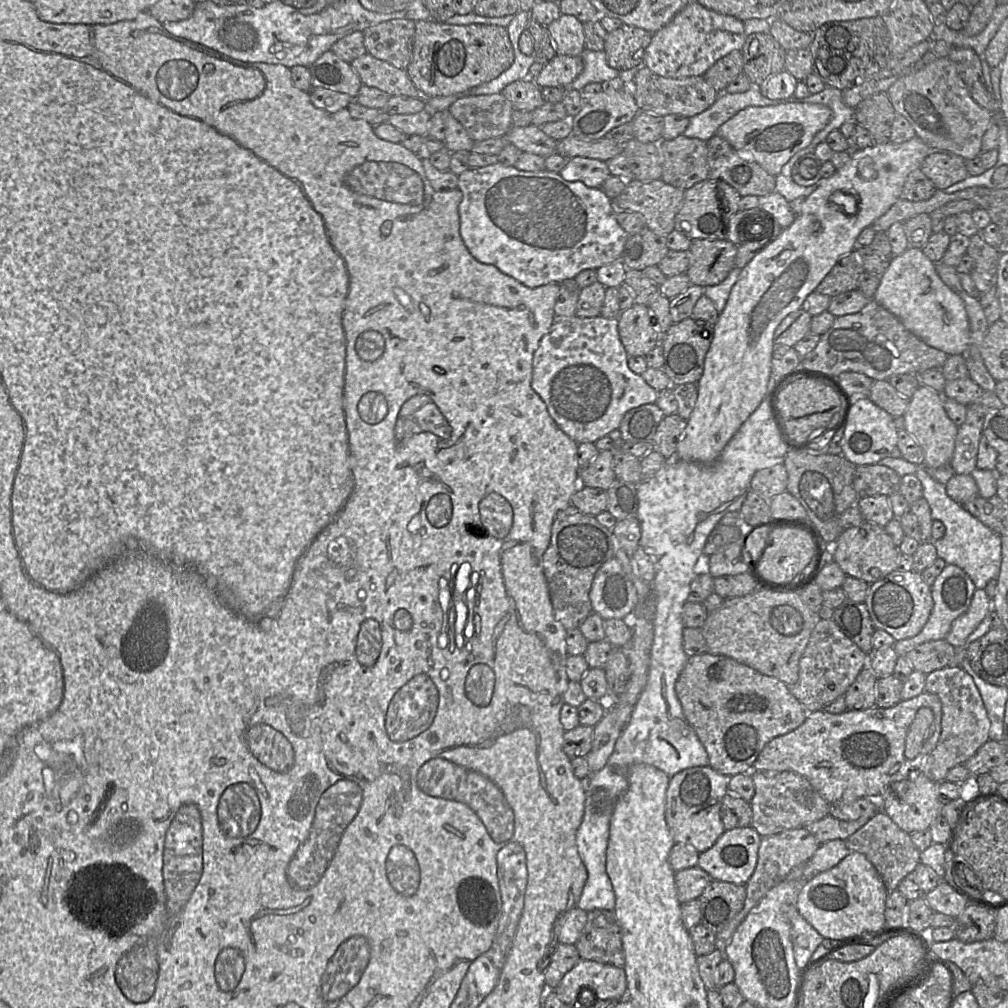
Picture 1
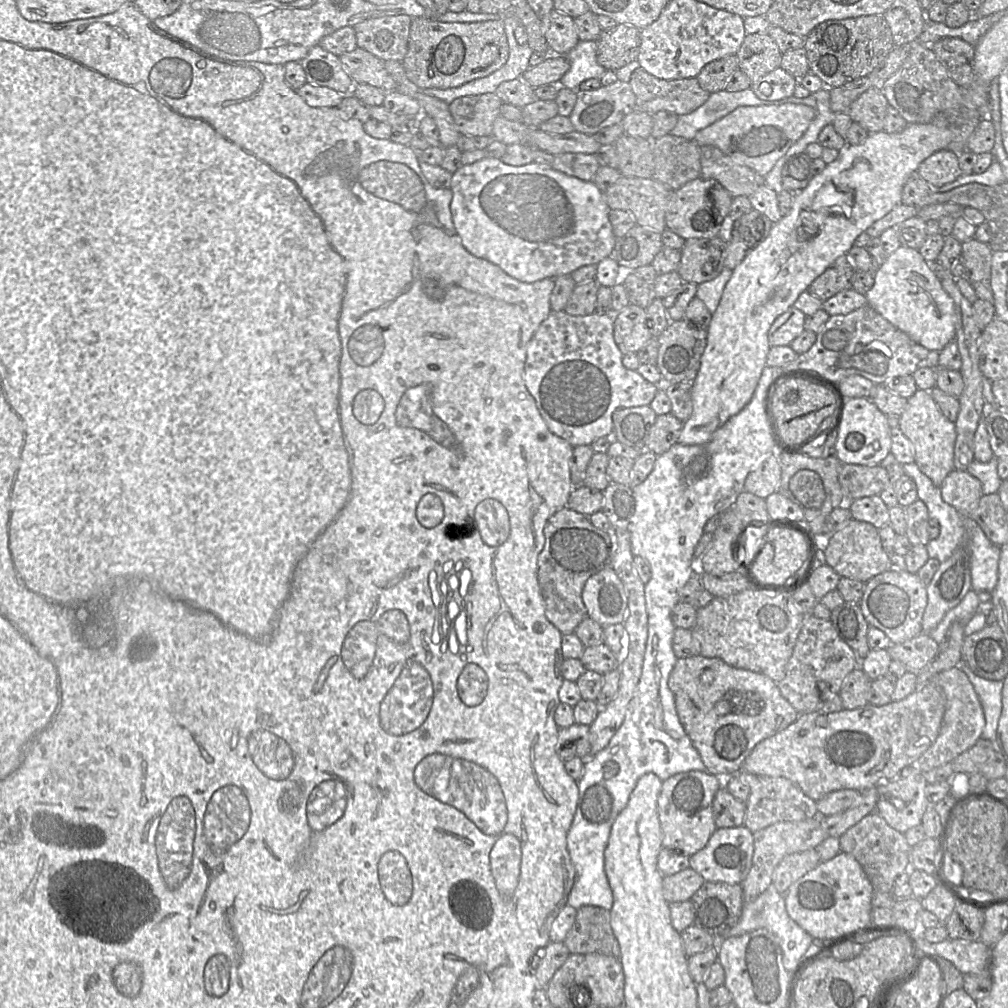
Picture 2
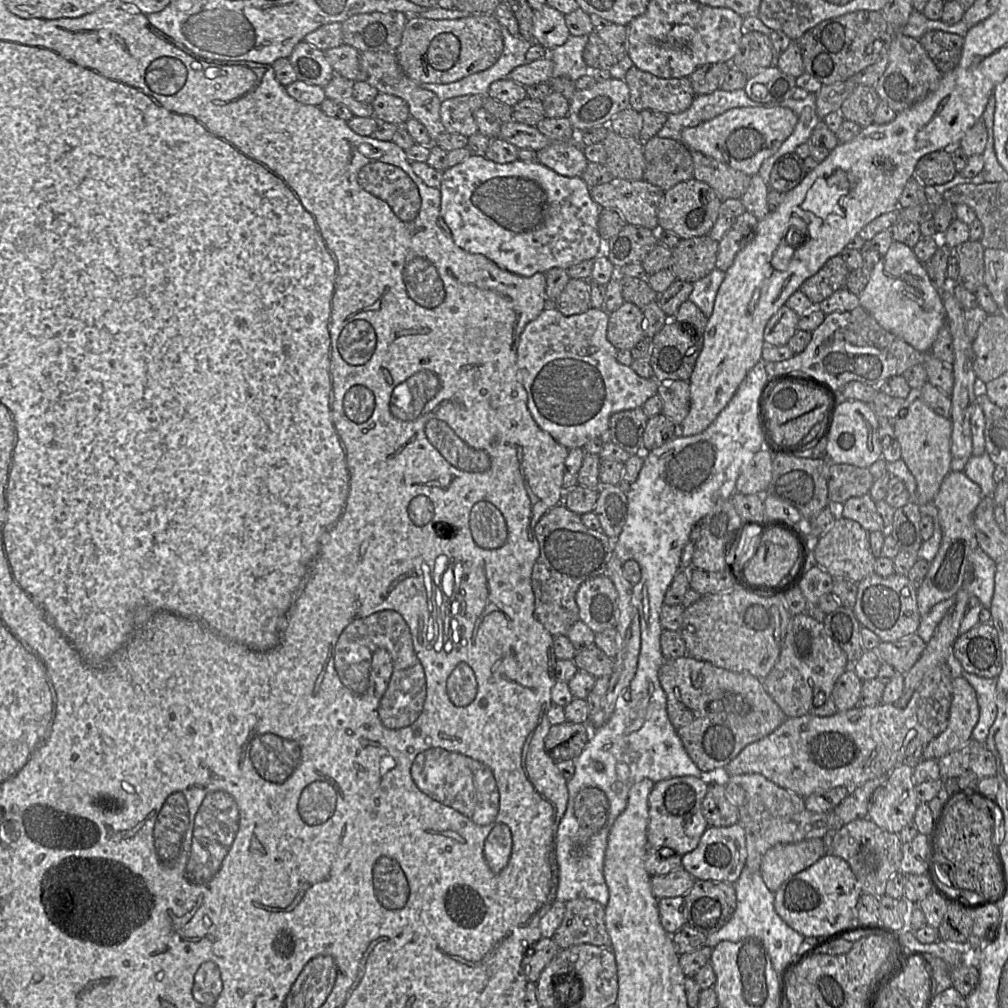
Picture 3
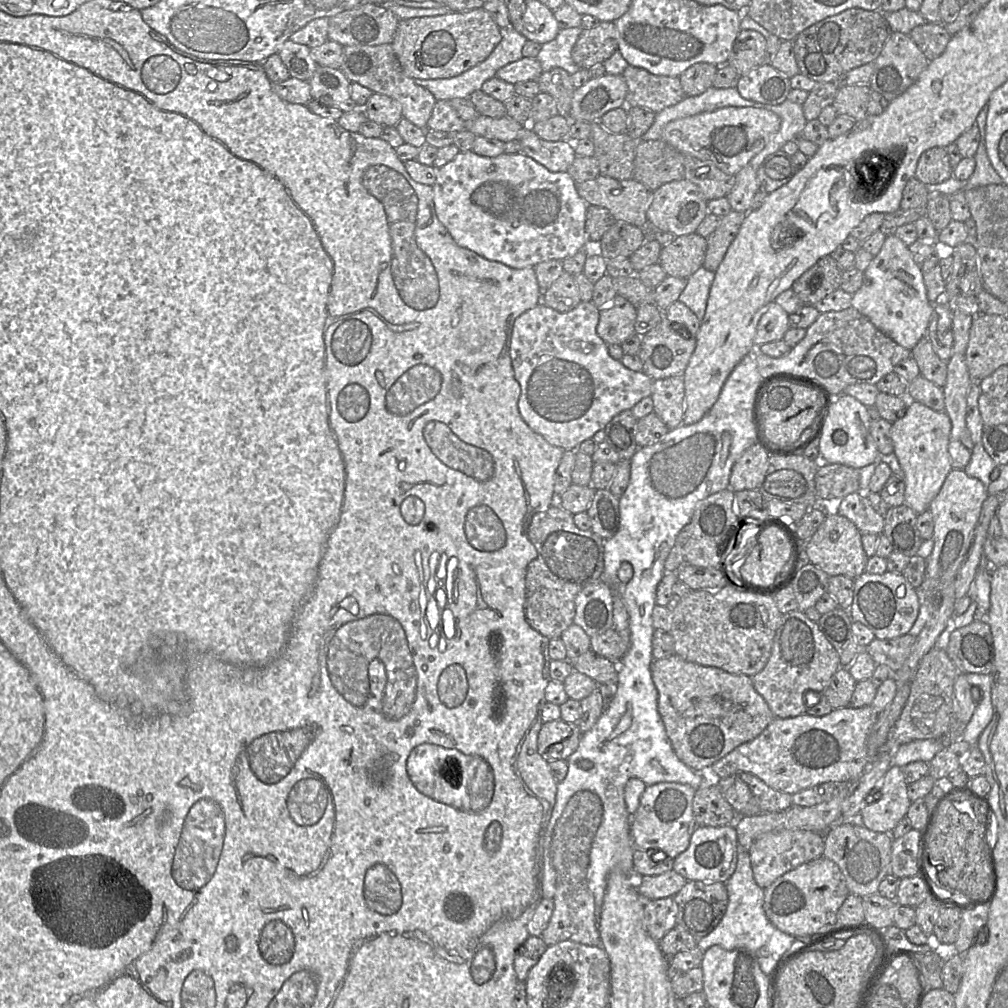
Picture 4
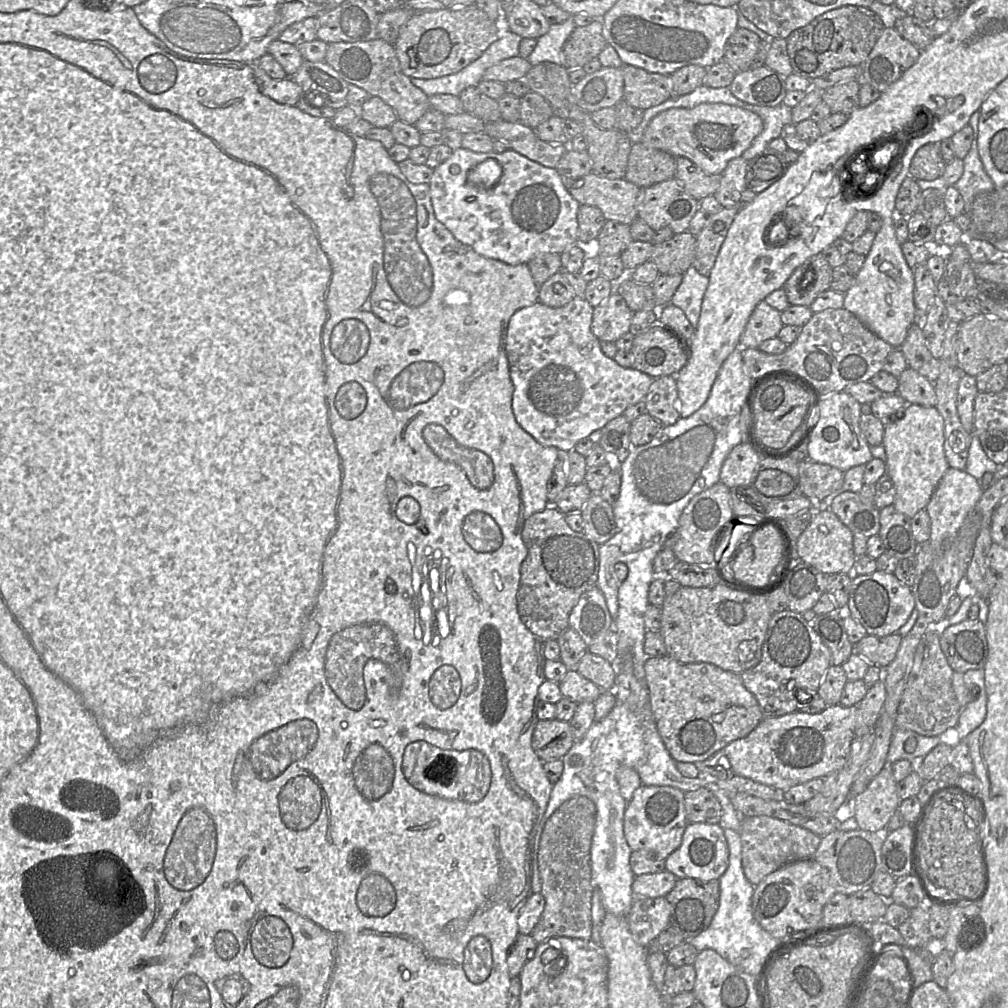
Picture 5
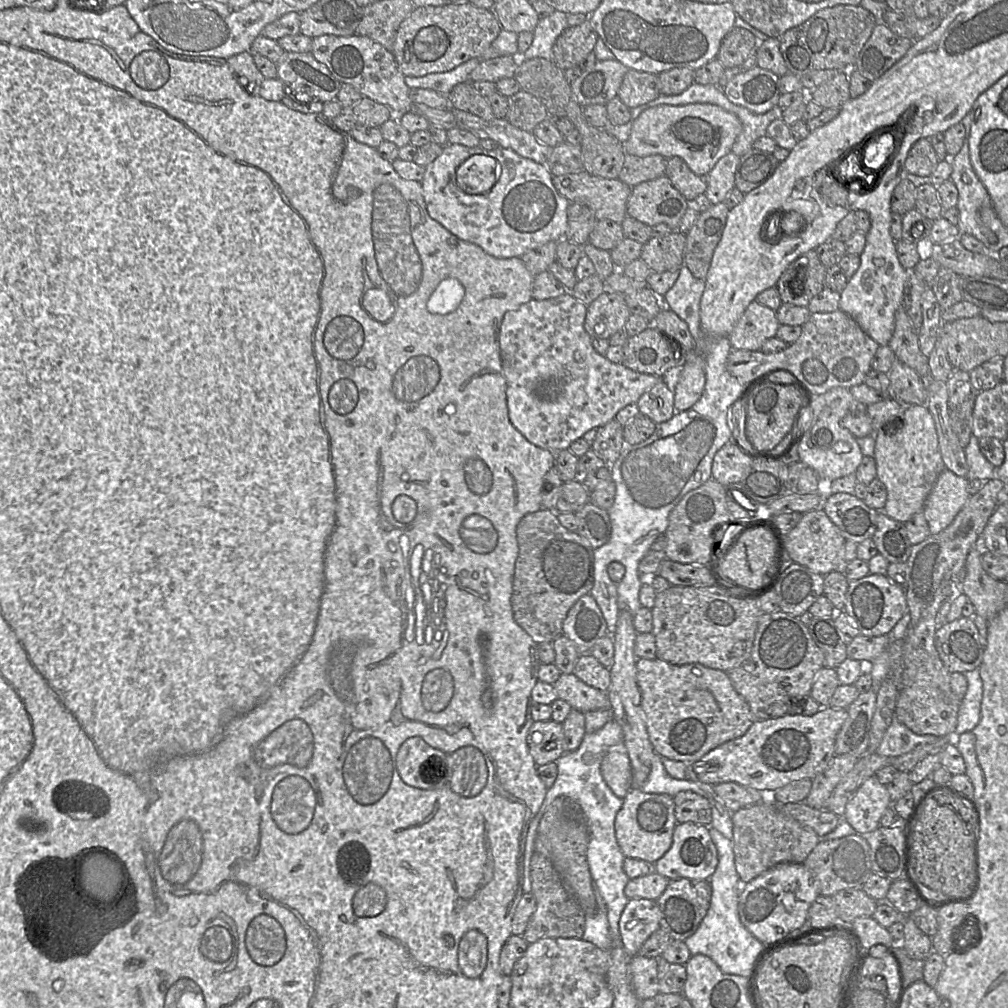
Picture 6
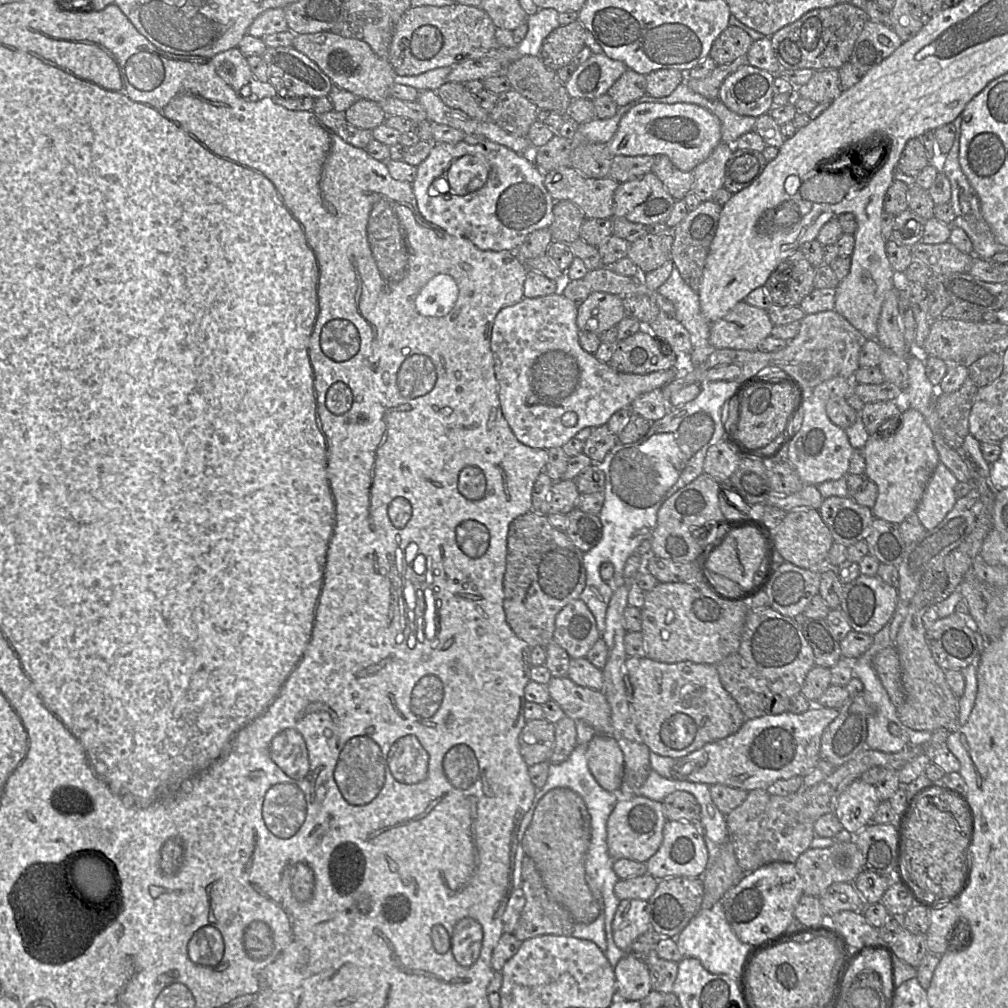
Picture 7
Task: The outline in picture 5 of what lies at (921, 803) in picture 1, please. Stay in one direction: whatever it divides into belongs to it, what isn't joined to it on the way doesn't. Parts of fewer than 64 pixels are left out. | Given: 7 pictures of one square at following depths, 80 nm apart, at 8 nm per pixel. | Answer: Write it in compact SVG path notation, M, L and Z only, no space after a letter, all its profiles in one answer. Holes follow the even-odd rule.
M887 764L861 794L848 799L846 808L853 812L859 829L885 834L887 823L891 816L898 811L900 802L897 782L892 775L891 764Z

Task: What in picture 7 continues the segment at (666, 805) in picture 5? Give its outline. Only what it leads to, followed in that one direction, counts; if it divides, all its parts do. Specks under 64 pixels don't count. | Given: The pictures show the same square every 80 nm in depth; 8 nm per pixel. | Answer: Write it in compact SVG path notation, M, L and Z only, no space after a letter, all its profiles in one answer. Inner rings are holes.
M641 795L619 799L606 823L608 853L614 860L630 859L645 863L660 847L667 822L662 803Z

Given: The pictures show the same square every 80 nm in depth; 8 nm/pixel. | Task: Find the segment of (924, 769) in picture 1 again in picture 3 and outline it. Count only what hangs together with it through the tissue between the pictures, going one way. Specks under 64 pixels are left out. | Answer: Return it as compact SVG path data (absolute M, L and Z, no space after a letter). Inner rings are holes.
M955 676L952 680L952 704L948 725L945 731L925 746L923 760L938 760L941 757L962 748L972 739L972 731L979 720L979 705L975 689L963 676Z

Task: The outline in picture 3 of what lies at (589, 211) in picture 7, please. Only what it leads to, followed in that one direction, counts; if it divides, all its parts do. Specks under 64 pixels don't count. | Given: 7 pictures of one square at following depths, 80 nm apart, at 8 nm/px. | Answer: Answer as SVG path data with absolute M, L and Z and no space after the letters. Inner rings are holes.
M614 178L589 187L589 193L601 207L617 210L627 224L659 230L657 212L664 196L659 187L643 179Z

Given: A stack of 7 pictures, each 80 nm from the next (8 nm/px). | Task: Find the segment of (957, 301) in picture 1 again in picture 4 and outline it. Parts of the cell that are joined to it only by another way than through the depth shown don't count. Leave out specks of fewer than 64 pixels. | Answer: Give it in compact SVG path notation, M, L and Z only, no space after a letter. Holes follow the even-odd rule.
M887 233L881 250L863 273L864 282L852 295L852 307L897 344L913 349L921 338L927 337L934 305L927 297L920 265L913 260L909 248L893 233Z

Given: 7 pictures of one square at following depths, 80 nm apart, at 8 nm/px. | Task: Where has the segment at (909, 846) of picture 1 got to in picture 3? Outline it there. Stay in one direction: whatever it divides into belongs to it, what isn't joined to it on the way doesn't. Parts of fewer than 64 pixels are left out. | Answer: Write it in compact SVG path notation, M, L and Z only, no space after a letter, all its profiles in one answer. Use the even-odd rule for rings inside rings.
M857 819L832 832L828 853L845 860L854 873L862 894L884 896L888 880L899 872L902 842L898 834L887 832L870 819Z

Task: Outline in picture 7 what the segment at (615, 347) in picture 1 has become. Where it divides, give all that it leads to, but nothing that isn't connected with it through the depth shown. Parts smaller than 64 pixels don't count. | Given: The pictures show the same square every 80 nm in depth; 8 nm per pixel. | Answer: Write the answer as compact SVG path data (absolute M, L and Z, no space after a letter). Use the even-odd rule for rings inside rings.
M551 294L535 298L523 298L520 302L501 309L494 319L491 333L491 350L494 358L495 376L499 385L499 400L502 413L516 438L526 446L539 449L562 447L586 427L607 425L610 417L622 408L631 408L633 401L641 394L656 388L662 388L677 376L675 368L652 372L649 374L628 374L614 370L608 363L599 361L593 354L586 352L579 343L577 326L578 306L562 294Z

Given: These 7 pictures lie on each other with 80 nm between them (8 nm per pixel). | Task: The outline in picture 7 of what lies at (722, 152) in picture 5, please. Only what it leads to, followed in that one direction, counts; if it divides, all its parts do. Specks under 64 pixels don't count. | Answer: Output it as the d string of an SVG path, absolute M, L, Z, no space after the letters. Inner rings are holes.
M641 103L632 107L619 121L613 138L606 145L614 156L665 155L681 171L692 172L705 161L715 147L722 142L719 119L709 110L689 103Z

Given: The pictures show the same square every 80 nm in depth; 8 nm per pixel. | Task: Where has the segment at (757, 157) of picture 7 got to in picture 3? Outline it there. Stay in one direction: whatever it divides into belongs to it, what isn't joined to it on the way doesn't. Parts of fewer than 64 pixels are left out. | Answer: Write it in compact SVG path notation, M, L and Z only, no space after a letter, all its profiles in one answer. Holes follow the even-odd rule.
M795 152L784 154L777 159L772 167L769 188L786 193L796 187L807 173L804 160Z

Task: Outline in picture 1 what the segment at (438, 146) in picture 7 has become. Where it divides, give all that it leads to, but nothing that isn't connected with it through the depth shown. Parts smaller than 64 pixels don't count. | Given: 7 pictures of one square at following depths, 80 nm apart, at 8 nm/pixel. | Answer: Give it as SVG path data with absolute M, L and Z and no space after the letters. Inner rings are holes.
M498 162L485 167L468 169L458 175L458 189L463 194L458 208L460 234L470 254L479 262L494 265L501 272L515 278L529 288L536 288L549 283L561 283L568 279L574 279L583 270L597 270L604 265L620 260L629 236L618 224L615 217L616 208L601 188L587 187L581 181L567 181L559 173L548 170L523 171L514 166L504 166Z

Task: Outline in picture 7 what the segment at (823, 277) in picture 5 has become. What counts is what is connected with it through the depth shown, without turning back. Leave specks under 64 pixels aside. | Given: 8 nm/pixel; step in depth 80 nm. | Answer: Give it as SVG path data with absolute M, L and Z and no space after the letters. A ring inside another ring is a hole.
M797 251L771 273L764 287L772 304L778 306L799 306L805 296L814 288L815 267Z

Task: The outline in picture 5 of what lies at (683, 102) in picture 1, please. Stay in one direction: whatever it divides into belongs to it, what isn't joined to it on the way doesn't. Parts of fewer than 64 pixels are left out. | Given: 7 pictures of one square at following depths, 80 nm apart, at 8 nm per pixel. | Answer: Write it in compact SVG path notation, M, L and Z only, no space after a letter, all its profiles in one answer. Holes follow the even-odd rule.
M624 65L623 100L630 106L642 110L657 106L673 96L670 75L648 72L642 68Z

